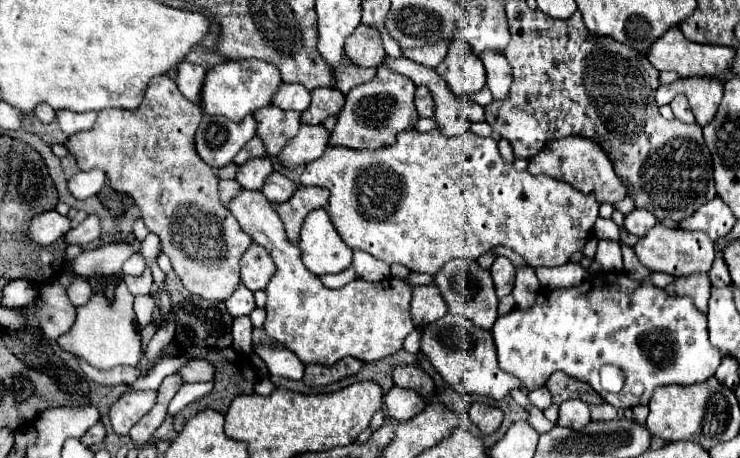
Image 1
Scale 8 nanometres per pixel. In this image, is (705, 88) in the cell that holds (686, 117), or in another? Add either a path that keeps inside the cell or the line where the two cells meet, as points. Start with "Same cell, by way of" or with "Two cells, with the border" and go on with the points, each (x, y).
Two cells, with the border (670, 104), (670, 102), (678, 94), (685, 94), (687, 96), (688, 102), (690, 103), (690, 108), (692, 109), (695, 122)

